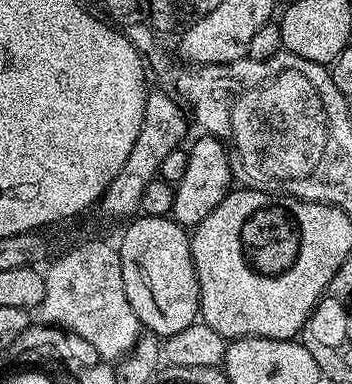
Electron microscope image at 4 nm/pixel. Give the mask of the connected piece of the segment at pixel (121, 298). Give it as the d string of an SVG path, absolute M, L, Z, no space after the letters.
M86 240L75 246L71 252L63 254L59 260L49 261L50 269L45 269L44 302L36 309L41 323L65 328L72 334L80 334L91 346L96 346L96 354L106 362L117 362L130 351L140 335L140 325L136 318L136 310L132 310L132 302L128 302L128 294L124 290L124 274L117 247L106 240Z

